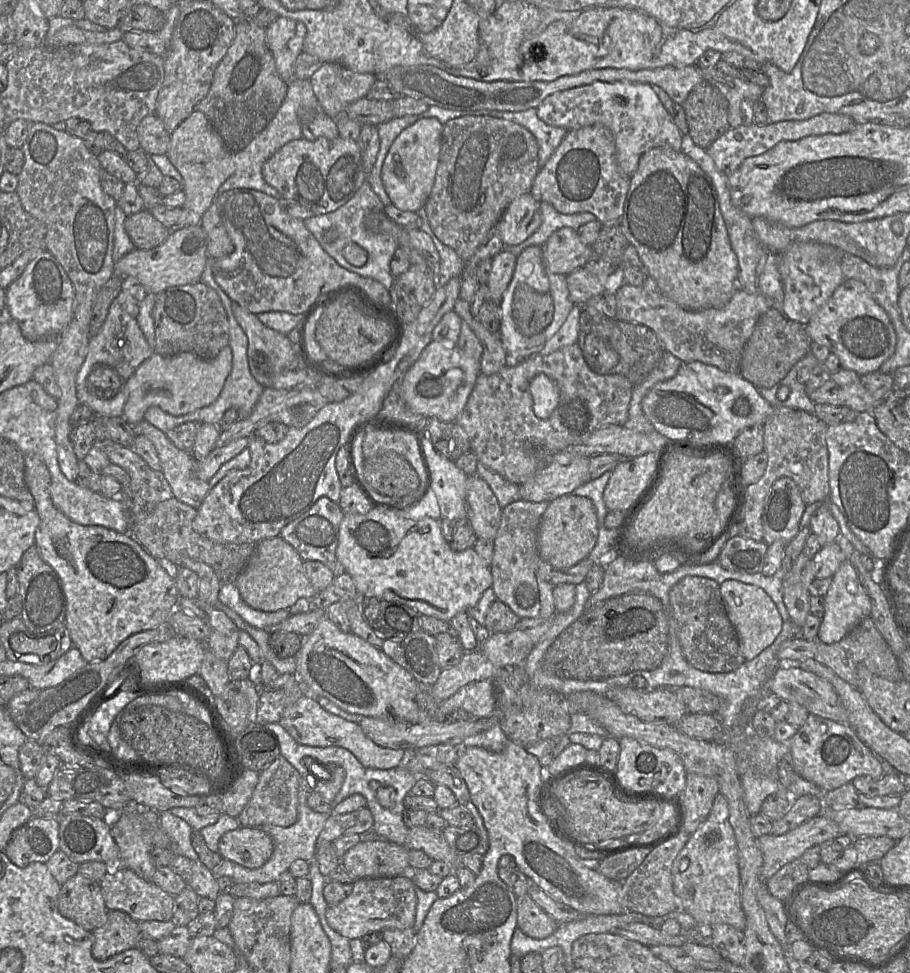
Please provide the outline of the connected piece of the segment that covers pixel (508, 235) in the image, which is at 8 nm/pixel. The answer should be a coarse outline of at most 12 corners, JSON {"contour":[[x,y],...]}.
{"contour":[[527,192],[506,208],[498,229],[515,246],[540,225],[540,203]]}

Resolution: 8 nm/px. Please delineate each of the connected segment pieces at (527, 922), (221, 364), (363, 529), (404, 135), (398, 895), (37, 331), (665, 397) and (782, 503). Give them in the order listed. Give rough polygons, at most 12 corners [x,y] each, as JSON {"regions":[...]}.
{"regions":[[[525,894],[516,898],[517,926],[545,939],[558,923]],[[232,350],[214,359],[154,353],[125,381],[131,426],[173,416],[220,395]],[[346,513],[336,557],[365,597],[449,622],[493,584],[439,520]],[[423,117],[381,169],[392,204],[417,212],[432,191],[444,125]],[[410,874],[364,878],[328,906],[328,925],[347,939],[413,928]],[[48,250],[5,294],[29,341],[59,336],[75,290]],[[683,362],[642,409],[668,440],[729,449],[774,407],[739,373]],[[789,477],[764,502],[763,541],[790,542],[806,504]]]}

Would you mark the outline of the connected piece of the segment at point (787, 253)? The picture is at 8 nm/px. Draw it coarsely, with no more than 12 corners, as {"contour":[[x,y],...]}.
{"contour":[[832,245],[779,254],[781,311],[805,326],[845,280]]}

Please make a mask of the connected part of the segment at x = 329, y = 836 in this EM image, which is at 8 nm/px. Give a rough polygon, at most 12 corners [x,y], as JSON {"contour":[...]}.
{"contour":[[366,807],[328,815],[316,849],[350,834],[373,829]]}

